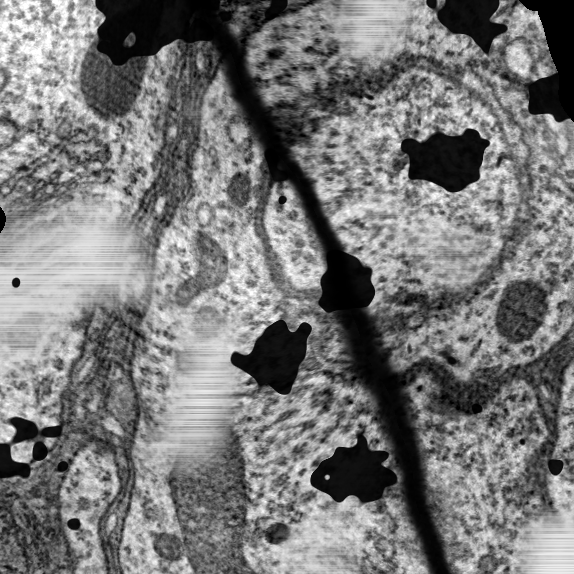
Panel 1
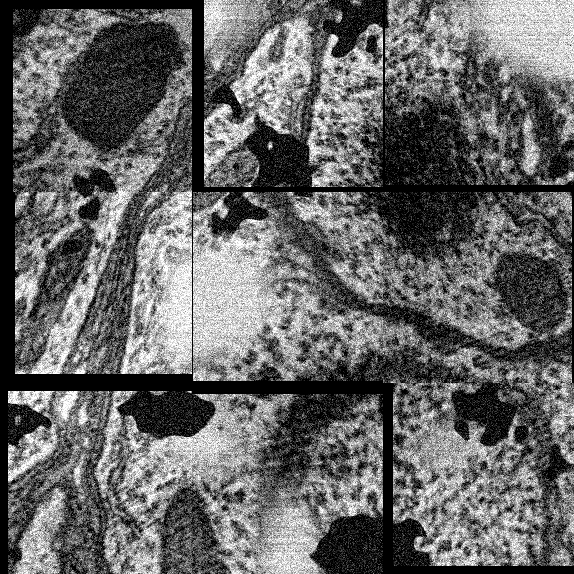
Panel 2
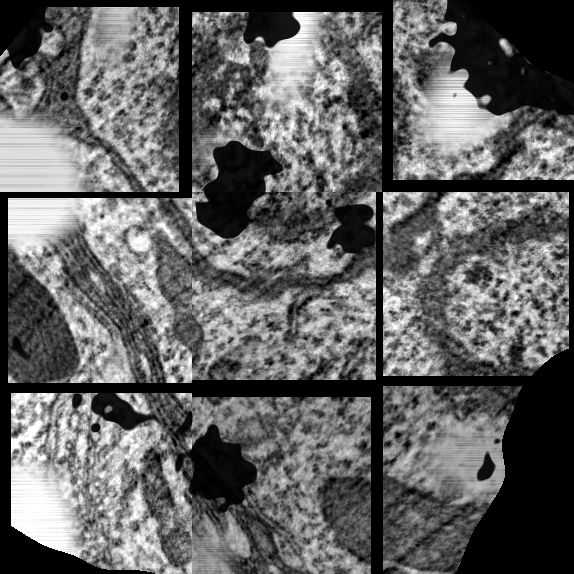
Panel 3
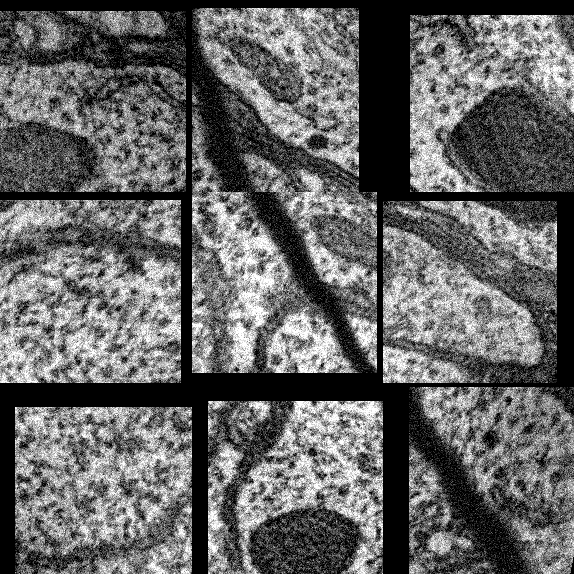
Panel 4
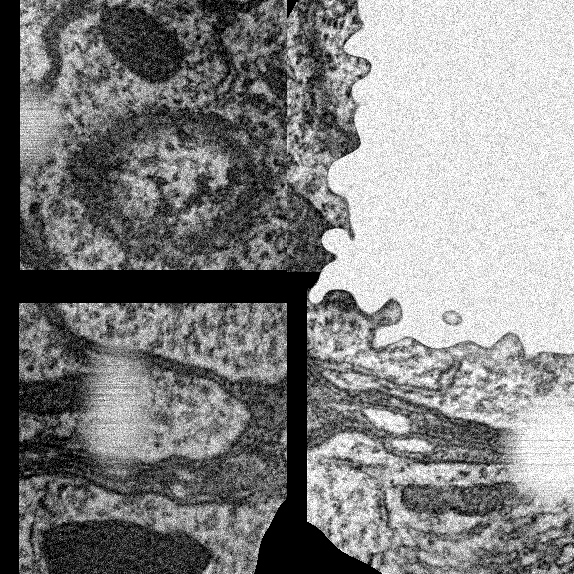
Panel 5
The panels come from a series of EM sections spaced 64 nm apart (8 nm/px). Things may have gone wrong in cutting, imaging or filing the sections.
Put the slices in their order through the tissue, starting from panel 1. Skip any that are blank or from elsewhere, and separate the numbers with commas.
1, 3, 5, 2, 4

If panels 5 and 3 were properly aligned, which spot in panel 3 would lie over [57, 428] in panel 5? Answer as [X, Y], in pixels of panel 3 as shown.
[156, 318]

